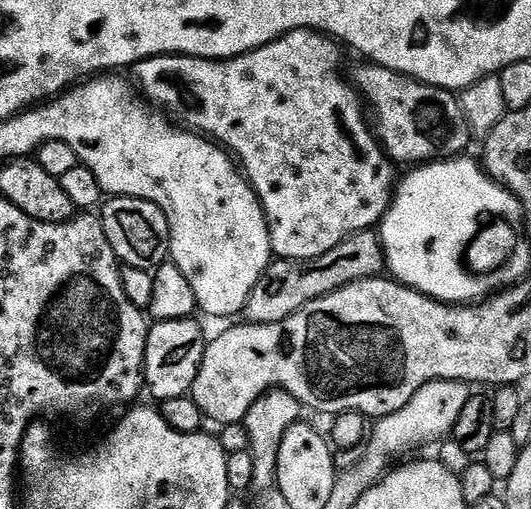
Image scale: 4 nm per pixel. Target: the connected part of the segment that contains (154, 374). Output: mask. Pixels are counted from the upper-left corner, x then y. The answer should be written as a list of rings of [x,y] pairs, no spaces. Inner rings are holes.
[[[183,317],[173,321],[157,321],[148,330],[144,379],[147,392],[157,397],[157,402],[191,394],[192,384],[204,362],[206,336],[196,319]]]

